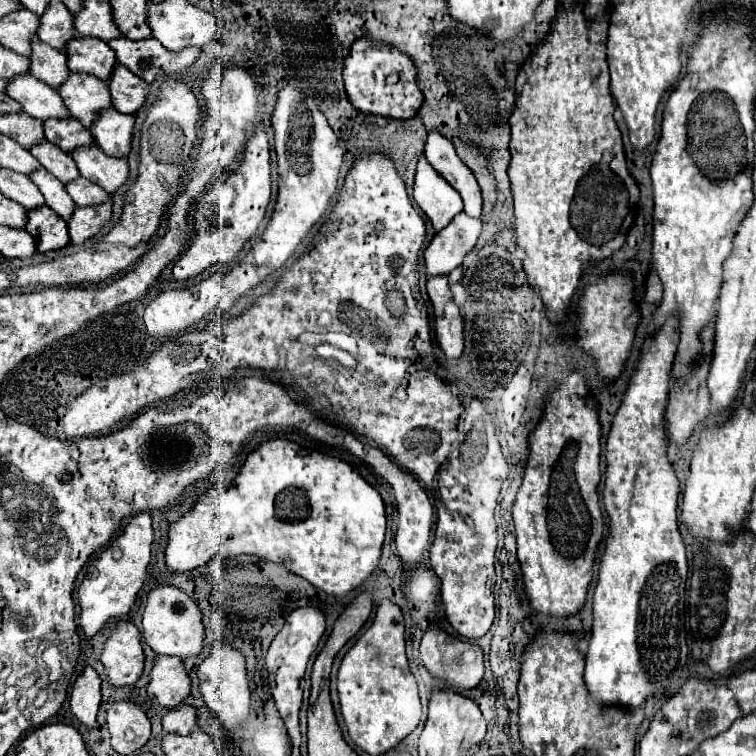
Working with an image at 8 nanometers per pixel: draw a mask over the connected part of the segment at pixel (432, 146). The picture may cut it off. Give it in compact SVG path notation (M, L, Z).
M428 132L426 138L426 150L424 150L428 162L432 168L446 178L450 186L454 186L462 200L464 200L464 210L468 216L478 218L482 212L482 196L480 196L480 186L476 182L474 172L458 158L454 144L442 136L440 132Z

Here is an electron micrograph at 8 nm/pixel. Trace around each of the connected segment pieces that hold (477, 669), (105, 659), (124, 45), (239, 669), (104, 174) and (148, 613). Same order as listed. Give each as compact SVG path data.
M440 628L426 630L426 634L422 636L422 642L420 642L420 658L432 676L444 678L450 686L454 686L458 690L470 690L474 686L478 686L478 682L484 676L482 648L478 644L470 644L456 636L450 636Z
M118 620L112 628L100 660L108 672L112 686L134 684L144 670L144 652L138 628L128 620Z
M114 38L108 46L116 52L116 60L132 70L136 76L146 80L148 84L160 76L176 76L184 72L200 54L200 48L182 48L172 52L158 44L154 38L144 40L128 40Z
M214 642L210 656L198 666L198 680L200 680L200 694L204 694L206 706L218 714L222 726L234 730L238 722L244 722L250 712L250 686L246 678L246 662L242 652L232 648L226 642Z
M82 146L70 152L80 174L106 192L118 190L128 178L128 164L122 158L108 156L98 146Z
M156 586L148 592L144 616L144 640L156 654L166 656L180 656L186 660L188 656L198 656L202 652L202 640L204 640L204 626L202 626L202 614L196 602L176 586Z

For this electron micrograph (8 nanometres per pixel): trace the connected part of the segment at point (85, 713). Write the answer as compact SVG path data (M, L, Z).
M86 666L76 678L70 692L70 710L86 726L96 726L96 714L100 706L100 678L92 666Z

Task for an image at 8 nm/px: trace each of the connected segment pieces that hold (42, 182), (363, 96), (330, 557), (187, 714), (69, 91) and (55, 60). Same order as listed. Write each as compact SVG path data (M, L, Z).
M38 168L36 172L32 172L28 176L36 186L38 190L42 192L46 204L64 220L70 218L70 212L74 212L76 204L70 200L70 196L64 192L64 184L52 176L50 172L46 172L46 168Z
M360 36L350 46L344 58L344 86L350 102L364 114L390 116L398 120L414 118L424 96L416 84L416 64L398 48Z
M270 438L248 454L230 488L222 492L211 488L209 494L198 498L192 510L170 524L164 554L166 566L174 572L204 566L218 554L256 554L288 566L294 574L328 594L344 596L374 572L380 560L384 532L386 512L382 496L348 462L318 451L302 450L290 440Z
M180 704L162 716L162 728L166 732L184 736L184 734L190 734L194 726L196 726L196 710L188 704Z
M72 72L70 78L58 88L58 94L62 96L70 116L80 120L86 128L90 128L98 110L110 106L108 84L96 76Z
M32 40L32 54L30 54L30 74L52 88L58 88L62 80L68 78L70 70L66 68L66 54L44 44L42 40Z

